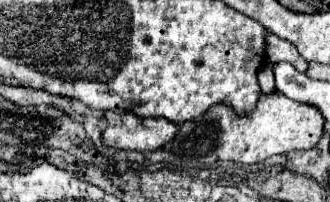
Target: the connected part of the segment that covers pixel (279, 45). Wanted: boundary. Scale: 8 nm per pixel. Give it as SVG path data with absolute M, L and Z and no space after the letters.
M269 32L267 42L269 42L269 48L267 48L269 54L267 54L267 58L269 58L271 64L277 64L277 62L287 60L287 62L291 62L299 72L305 72L305 70L309 68L309 64L303 60L303 56L299 56L299 50L297 50L293 44L289 44L287 40L283 40L283 38L279 38L279 36L275 36L275 34Z

